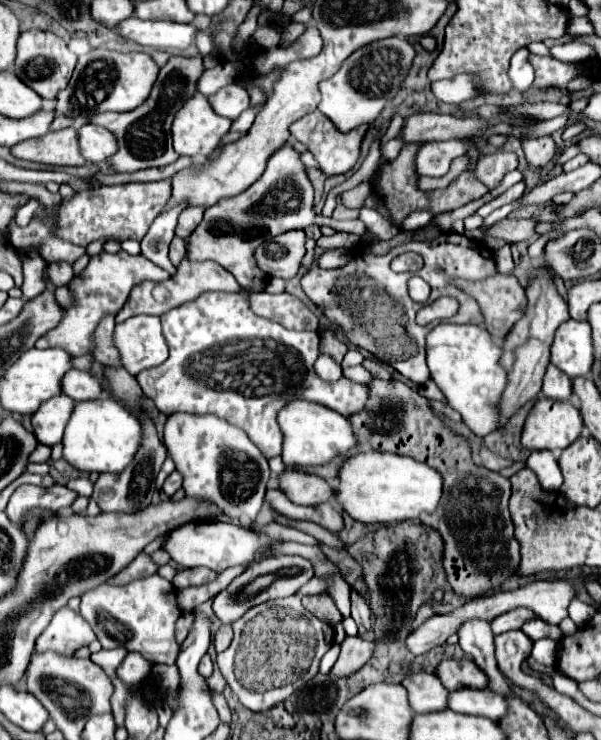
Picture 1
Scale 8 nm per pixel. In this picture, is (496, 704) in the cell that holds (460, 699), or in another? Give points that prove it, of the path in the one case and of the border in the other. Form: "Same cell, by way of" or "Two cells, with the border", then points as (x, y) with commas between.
Same cell, by way of (491, 709)

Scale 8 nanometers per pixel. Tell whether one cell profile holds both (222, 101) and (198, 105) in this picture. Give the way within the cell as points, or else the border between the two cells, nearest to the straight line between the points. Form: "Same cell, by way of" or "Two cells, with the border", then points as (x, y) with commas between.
Two cells, with the border (208, 97), (209, 102), (213, 107), (213, 110), (215, 110), (215, 112), (219, 116), (230, 118), (233, 121)

